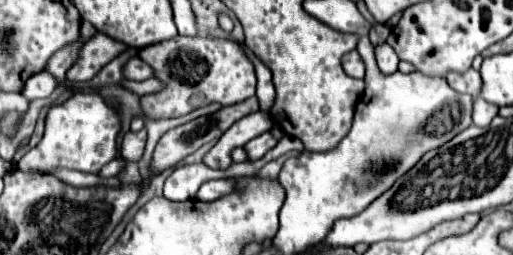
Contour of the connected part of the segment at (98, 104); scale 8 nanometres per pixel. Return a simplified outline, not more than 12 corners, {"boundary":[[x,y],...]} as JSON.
{"boundary":[[100,94],[50,108],[16,164],[98,174],[118,154],[120,110]]}

